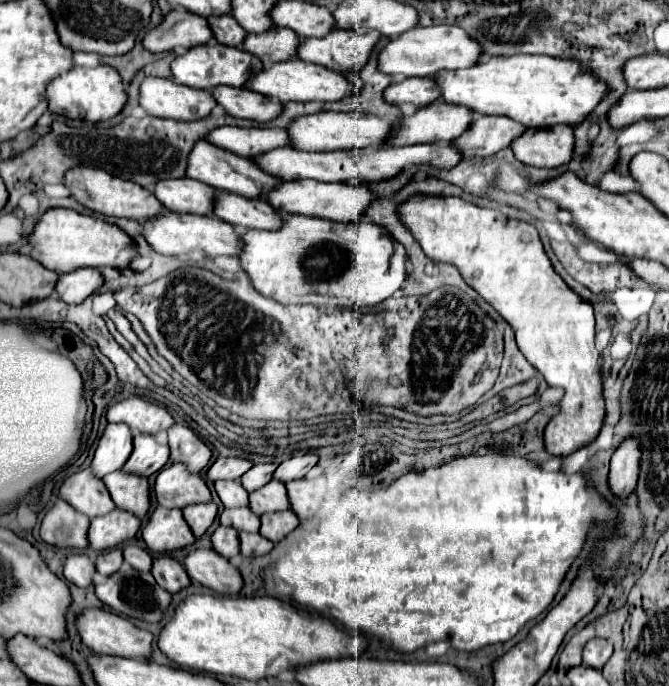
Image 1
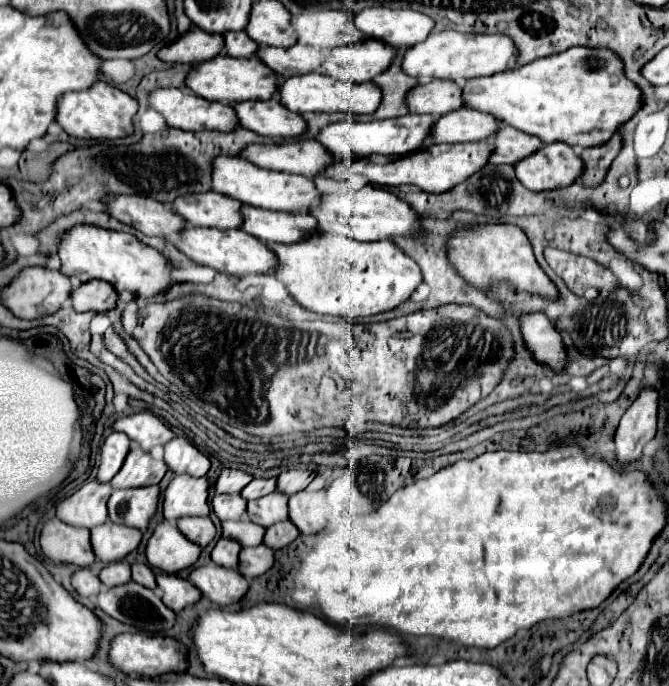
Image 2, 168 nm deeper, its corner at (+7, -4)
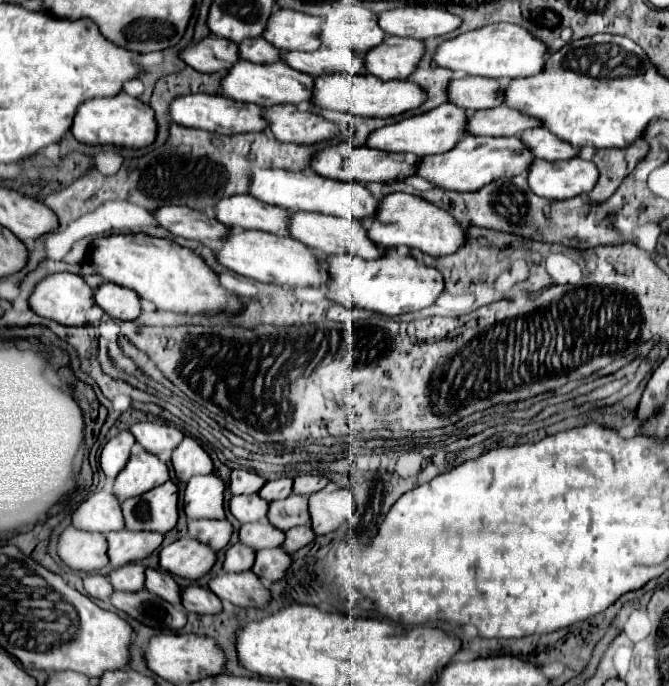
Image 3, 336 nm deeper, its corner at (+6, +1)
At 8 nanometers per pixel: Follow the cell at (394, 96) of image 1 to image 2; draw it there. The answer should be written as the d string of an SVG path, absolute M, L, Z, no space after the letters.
M436 79L426 85L418 85L406 97L412 113L430 113L442 117L464 107L462 87L454 81Z

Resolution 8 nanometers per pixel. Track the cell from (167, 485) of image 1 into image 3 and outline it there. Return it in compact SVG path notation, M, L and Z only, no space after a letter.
M215 474L189 478L183 492L183 512L187 518L225 518L225 484Z

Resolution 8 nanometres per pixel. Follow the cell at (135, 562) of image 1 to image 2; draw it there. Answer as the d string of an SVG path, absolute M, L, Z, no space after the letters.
M134 563L132 565L132 579L148 589L156 589L156 575L154 571L148 567L148 565L140 565L140 563Z

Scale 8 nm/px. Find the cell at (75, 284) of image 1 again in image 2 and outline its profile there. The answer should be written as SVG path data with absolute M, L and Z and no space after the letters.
M88 281L74 289L72 293L72 307L76 311L94 311L94 313L106 313L116 307L118 293L110 283L104 281Z

